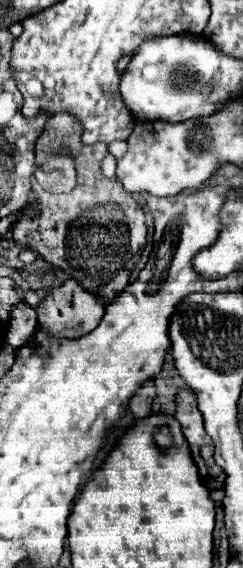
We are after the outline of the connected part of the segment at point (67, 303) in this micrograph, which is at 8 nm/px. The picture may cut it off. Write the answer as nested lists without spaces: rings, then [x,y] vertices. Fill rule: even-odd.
[[[71,278],[65,280],[59,288],[53,288],[51,294],[37,306],[39,326],[59,338],[79,338],[91,332],[93,328],[99,326],[103,314],[105,314],[105,304],[99,302],[99,298],[93,292],[87,292],[85,288],[81,288],[77,280]]]

